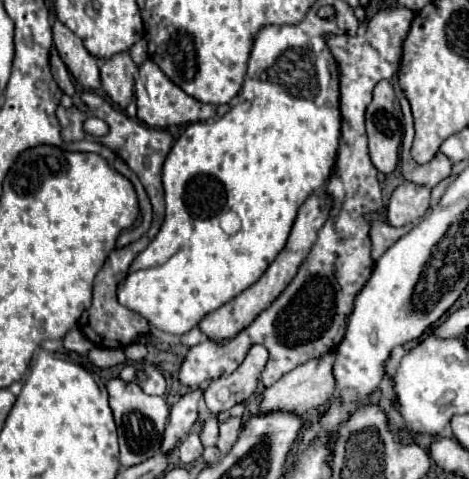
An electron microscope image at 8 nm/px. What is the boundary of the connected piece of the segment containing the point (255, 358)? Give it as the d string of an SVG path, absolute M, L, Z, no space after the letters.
M261 344L251 346L245 360L233 374L217 378L205 388L207 408L213 414L219 414L223 410L233 408L235 404L245 402L257 390L265 362L267 362L267 348Z

